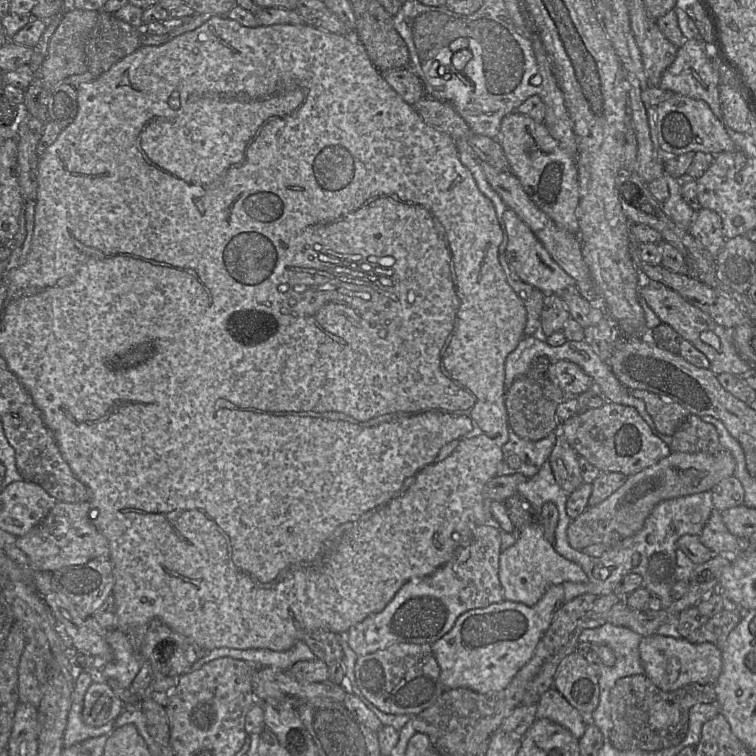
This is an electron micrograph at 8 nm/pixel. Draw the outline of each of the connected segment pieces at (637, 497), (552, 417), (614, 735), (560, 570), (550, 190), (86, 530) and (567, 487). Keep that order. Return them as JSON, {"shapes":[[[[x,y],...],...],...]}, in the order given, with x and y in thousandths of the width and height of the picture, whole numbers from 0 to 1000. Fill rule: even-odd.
{"shapes":[[[[952,594],[946,599],[907,599],[889,597],[882,604],[865,615],[831,630],[829,636],[807,657],[786,671],[776,671],[775,676],[755,689],[750,700],[753,720],[769,729],[784,720],[810,721],[810,705],[816,704],[823,712],[829,712],[845,704],[864,672],[874,663],[889,659],[922,653],[940,647],[955,634],[971,628],[972,607],[963,595]]],[[[697,497],[685,499],[668,521],[668,537],[673,563],[689,579],[713,583],[737,569],[741,557],[735,550],[737,538],[754,528],[765,525],[734,511],[726,501],[708,504]]],[[[853,892],[820,897],[813,902],[806,922],[810,954],[807,981],[821,993],[870,993],[896,987],[909,972],[914,935],[947,926],[946,907],[940,905],[914,903],[897,913],[880,915]]],[[[709,688],[685,702],[683,717],[664,728],[660,738],[660,767],[665,778],[667,794],[706,802],[730,775],[746,770],[775,771],[778,763],[762,745],[750,741],[733,726],[720,709],[716,692]]],[[[680,147],[663,160],[656,183],[667,200],[679,229],[709,272],[733,295],[749,306],[765,310],[763,274],[766,269],[766,238],[762,206],[747,201],[729,180],[721,163]]],[[[116,663],[74,664],[50,694],[22,710],[21,721],[36,735],[44,755],[71,757],[83,750],[112,746],[122,739],[144,738],[143,716],[123,694],[119,675]]],[[[743,571],[737,581],[726,608],[737,639],[751,653],[755,653],[772,639],[766,604],[766,601],[753,587]]]]}

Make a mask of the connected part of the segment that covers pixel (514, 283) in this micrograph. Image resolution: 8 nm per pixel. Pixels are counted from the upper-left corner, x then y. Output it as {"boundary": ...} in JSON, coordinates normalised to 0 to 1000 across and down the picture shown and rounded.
{"boundary":[[[669,332],[668,337],[659,337],[659,340],[672,376],[688,394],[697,413],[693,444],[714,443],[716,415],[721,389],[687,368],[671,347]]]}

